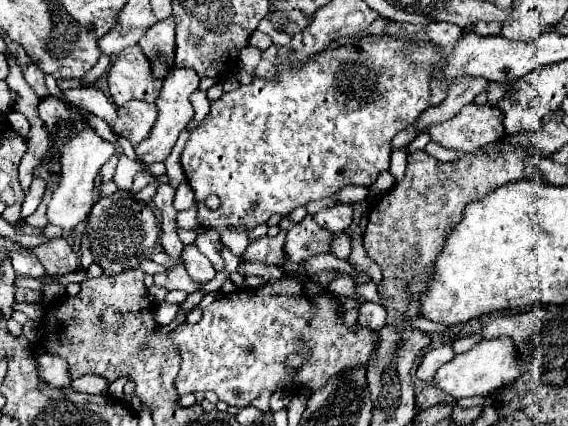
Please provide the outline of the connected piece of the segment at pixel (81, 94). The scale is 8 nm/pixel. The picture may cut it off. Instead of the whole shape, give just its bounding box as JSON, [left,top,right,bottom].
[63,86,121,138]

